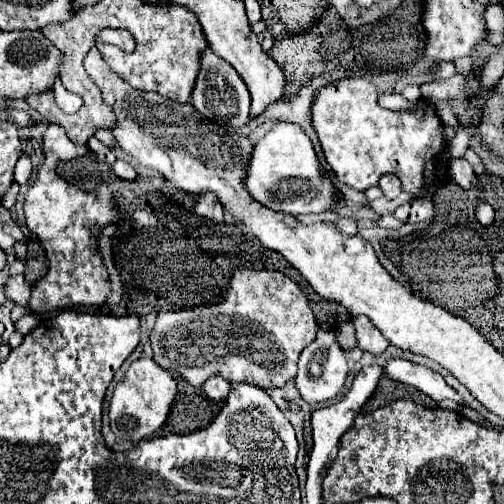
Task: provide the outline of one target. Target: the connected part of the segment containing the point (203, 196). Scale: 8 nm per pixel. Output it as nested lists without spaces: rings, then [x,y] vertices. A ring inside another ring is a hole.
[[[201,192],[199,194],[199,198],[195,202],[195,212],[199,216],[223,222],[223,206],[221,206],[221,202],[217,200],[217,196],[213,192]]]

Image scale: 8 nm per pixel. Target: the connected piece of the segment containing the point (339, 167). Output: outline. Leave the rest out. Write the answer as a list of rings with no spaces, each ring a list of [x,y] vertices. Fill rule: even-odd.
[[[343,78],[329,82],[321,86],[311,104],[311,122],[317,132],[319,144],[323,148],[325,160],[331,166],[335,178],[353,188],[353,190],[367,190],[375,186],[375,180],[383,172],[393,172],[401,178],[403,188],[411,196],[419,196],[421,186],[423,186],[423,166],[425,162],[439,158],[439,154],[445,148],[445,138],[443,138],[443,124],[435,116],[435,110],[427,104],[423,104],[417,112],[391,112],[385,110],[377,104],[377,90],[375,86],[365,80],[365,78]]]

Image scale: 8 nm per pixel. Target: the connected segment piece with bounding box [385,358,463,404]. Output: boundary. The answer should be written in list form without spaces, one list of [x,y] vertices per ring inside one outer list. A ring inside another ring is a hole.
[[[395,358],[395,360],[387,362],[385,374],[397,382],[415,386],[417,390],[421,390],[423,394],[427,394],[435,402],[449,398],[449,400],[463,404],[463,398],[453,388],[449,388],[449,384],[437,372],[433,372],[427,366],[419,366],[419,364],[413,364],[409,360]]]

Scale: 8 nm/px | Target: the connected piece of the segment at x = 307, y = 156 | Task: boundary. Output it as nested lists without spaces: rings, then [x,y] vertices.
[[[275,124],[261,140],[257,140],[245,174],[245,190],[255,202],[269,210],[285,214],[311,214],[339,206],[333,200],[337,192],[329,176],[323,172],[311,140],[297,124]]]

